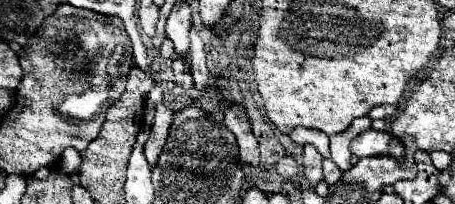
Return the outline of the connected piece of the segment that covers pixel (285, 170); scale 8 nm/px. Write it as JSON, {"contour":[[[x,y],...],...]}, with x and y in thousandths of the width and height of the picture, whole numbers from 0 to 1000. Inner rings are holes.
{"contour":[[[622,765],[613,794],[609,794],[609,843],[613,843],[613,863],[622,863],[622,873],[644,873],[648,853],[653,853],[653,833],[657,833],[657,804],[653,804],[653,784],[644,775],[644,765]]]}

